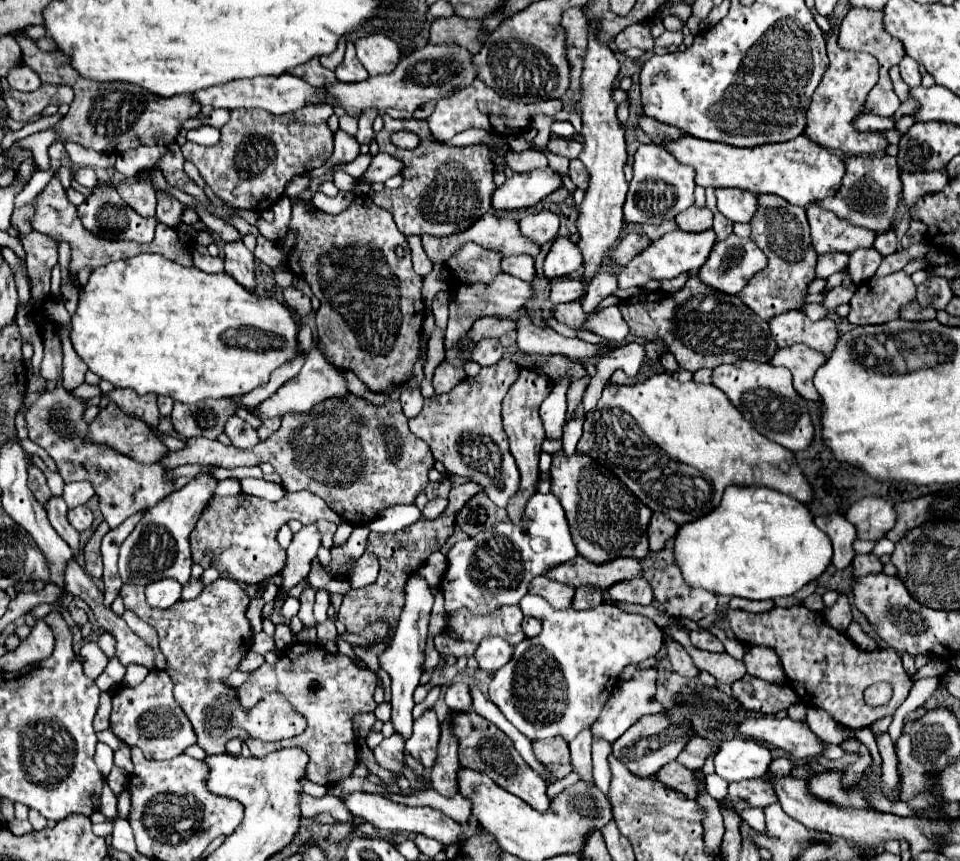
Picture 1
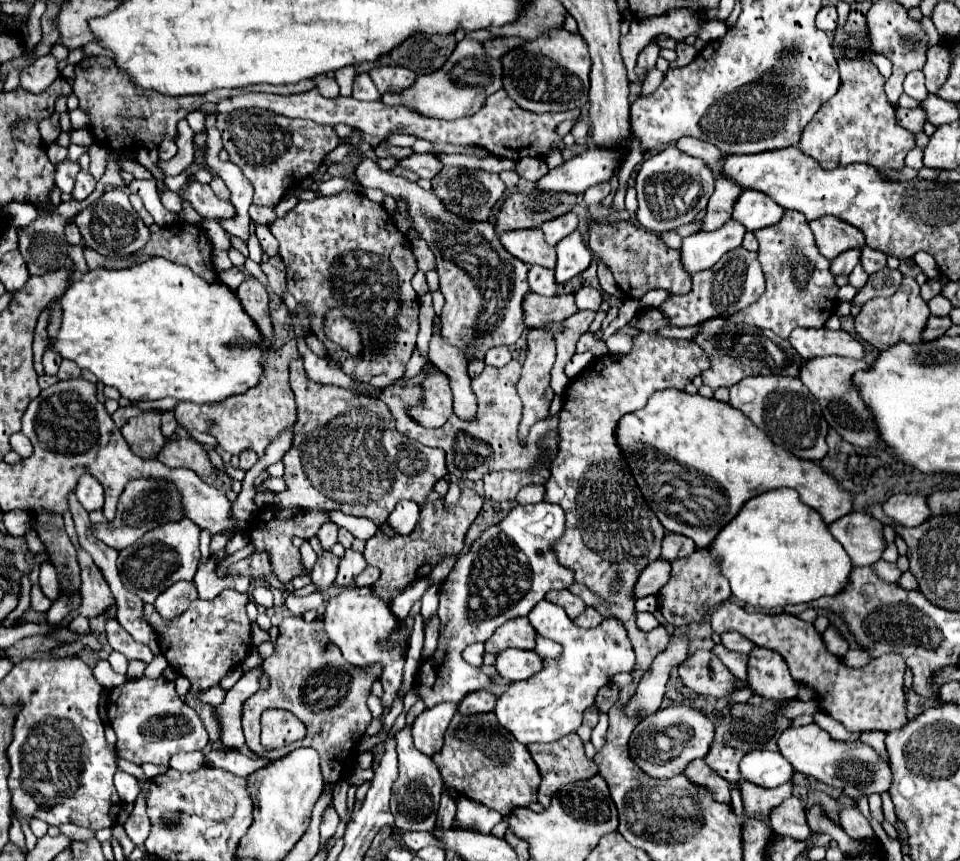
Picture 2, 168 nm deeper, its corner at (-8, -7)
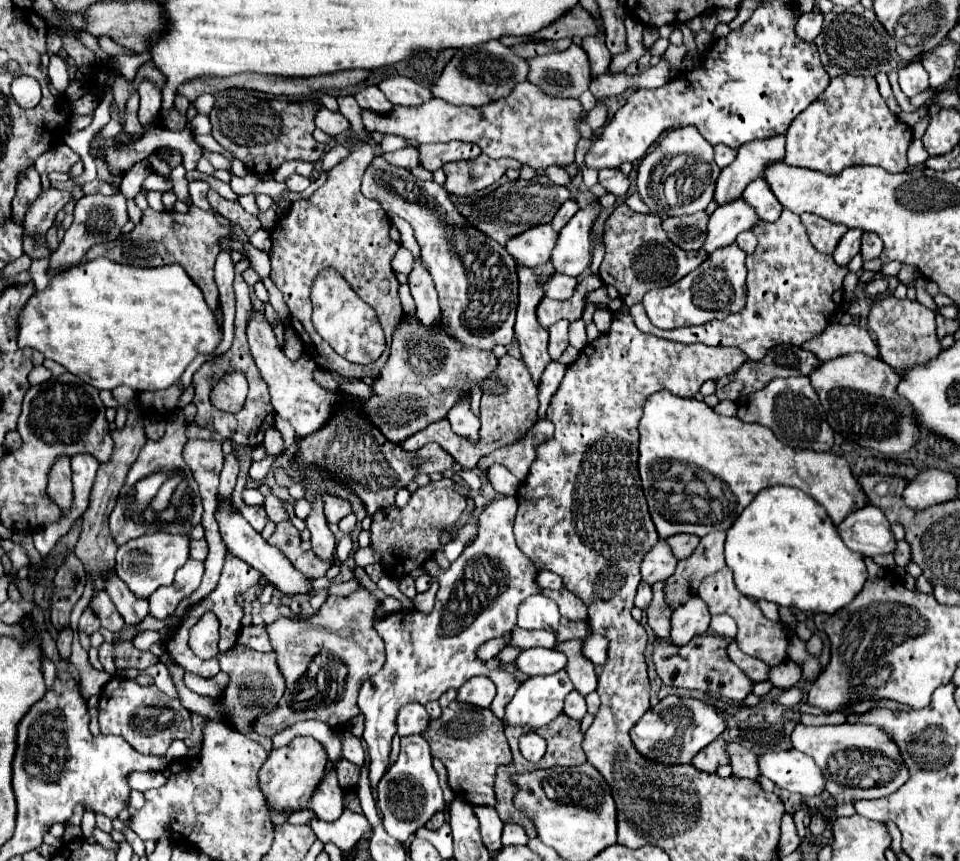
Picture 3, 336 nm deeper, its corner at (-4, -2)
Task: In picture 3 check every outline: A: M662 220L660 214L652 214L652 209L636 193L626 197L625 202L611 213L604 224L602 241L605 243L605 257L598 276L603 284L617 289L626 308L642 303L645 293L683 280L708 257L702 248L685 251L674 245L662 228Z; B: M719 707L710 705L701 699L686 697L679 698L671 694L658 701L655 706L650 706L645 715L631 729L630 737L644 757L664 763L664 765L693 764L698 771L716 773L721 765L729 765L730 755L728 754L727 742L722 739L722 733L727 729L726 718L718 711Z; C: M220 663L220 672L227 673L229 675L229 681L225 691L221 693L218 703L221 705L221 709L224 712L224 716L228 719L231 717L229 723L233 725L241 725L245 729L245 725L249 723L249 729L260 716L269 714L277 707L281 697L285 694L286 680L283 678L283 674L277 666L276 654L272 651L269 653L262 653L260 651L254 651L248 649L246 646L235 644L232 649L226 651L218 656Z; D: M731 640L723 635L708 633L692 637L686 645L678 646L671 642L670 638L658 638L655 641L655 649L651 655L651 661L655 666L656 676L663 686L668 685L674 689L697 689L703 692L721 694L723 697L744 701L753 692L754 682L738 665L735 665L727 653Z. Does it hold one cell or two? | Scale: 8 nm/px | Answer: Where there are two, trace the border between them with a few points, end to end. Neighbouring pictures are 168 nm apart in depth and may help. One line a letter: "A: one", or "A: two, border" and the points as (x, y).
A: two, border (624, 203), (632, 210), (651, 214)
B: two, border (721, 736), (719, 735), (707, 744), (691, 760), (692, 763)
C: one
D: one

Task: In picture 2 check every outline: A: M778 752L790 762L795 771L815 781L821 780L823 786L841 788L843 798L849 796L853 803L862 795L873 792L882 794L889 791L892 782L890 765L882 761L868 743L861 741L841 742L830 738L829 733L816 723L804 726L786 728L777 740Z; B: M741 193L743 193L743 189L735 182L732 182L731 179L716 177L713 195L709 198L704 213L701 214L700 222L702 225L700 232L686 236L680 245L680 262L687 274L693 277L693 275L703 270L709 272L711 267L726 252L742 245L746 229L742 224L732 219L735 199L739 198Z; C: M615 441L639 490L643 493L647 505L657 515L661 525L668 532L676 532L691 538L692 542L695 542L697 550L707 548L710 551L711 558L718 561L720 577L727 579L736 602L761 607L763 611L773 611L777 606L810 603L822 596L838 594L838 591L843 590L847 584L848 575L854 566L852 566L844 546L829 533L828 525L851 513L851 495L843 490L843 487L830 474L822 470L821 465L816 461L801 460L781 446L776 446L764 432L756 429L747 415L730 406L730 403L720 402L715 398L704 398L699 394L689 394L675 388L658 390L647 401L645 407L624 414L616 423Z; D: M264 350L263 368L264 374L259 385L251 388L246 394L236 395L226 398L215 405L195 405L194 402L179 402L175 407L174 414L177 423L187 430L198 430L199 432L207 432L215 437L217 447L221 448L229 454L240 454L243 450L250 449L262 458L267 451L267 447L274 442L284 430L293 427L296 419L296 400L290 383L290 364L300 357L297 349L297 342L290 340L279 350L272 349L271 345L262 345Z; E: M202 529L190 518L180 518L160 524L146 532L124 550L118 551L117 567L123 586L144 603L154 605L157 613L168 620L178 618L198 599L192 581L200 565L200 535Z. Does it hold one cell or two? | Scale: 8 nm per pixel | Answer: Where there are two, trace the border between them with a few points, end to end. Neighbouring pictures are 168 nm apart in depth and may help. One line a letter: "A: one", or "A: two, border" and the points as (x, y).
A: one
B: two, border (731, 219), (714, 230), (700, 231)
C: two, border (828, 524), (792, 488), (786, 486), (777, 487), (751, 497), (716, 534), (707, 548)
D: one
E: two, border (191, 581), (175, 581), (154, 600), (154, 604)

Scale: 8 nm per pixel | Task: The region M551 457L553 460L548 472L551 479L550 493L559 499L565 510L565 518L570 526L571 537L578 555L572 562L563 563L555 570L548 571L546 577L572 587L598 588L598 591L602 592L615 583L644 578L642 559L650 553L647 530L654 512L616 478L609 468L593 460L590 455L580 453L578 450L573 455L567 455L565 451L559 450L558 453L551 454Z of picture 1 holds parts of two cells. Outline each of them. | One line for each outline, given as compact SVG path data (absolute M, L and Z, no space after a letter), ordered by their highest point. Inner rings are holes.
M578 450L573 455L567 455L565 451L551 454L550 493L559 499L565 518L570 526L570 533L578 555L588 559L591 563L605 564L618 557L636 557L644 559L650 553L648 547L648 526L652 519L653 511L640 501L632 491L616 478L609 468L593 460L590 455L580 453Z
M576 555L572 562L548 571L546 577L572 587L598 588L598 591L605 592L615 583L644 578L644 568L642 560L636 557L618 557L605 564L595 564Z

